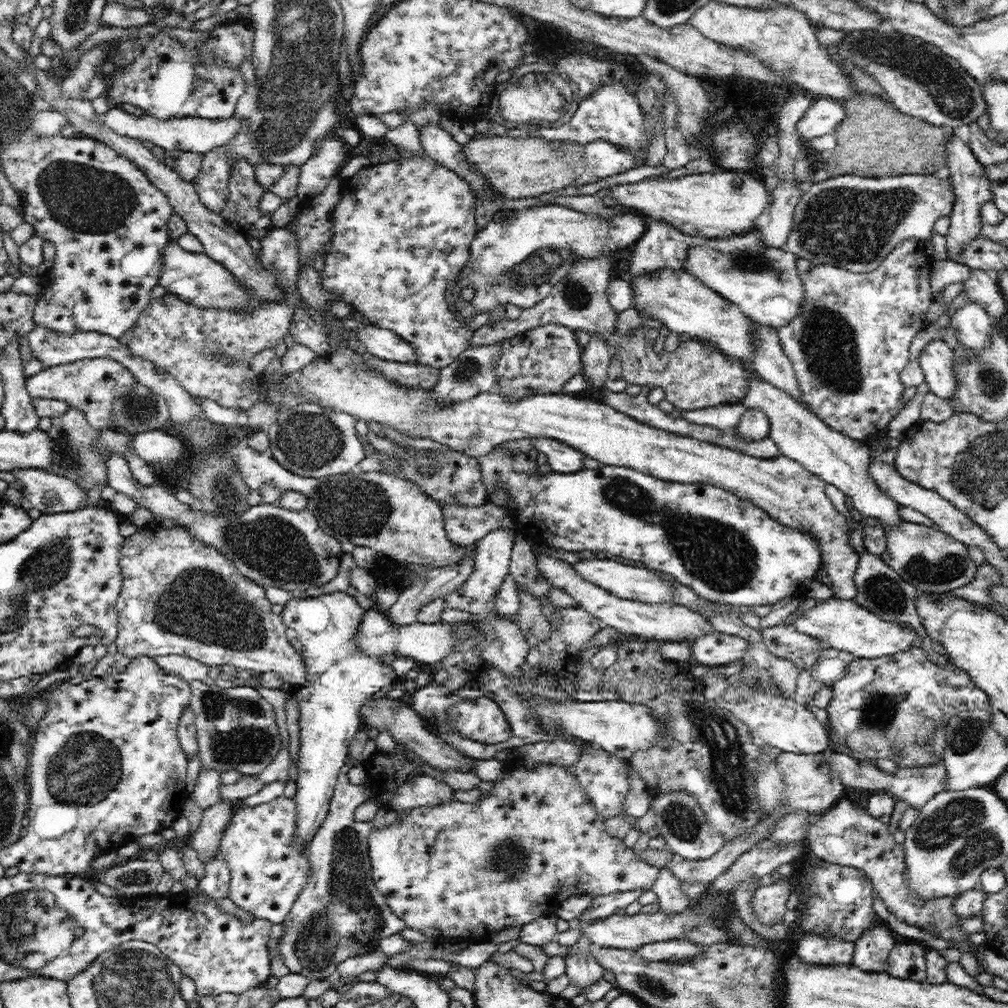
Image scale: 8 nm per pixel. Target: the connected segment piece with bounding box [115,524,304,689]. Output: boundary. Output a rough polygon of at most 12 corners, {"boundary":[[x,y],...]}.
{"boundary":[[158,524],[125,538],[119,653],[302,657],[265,588]]}

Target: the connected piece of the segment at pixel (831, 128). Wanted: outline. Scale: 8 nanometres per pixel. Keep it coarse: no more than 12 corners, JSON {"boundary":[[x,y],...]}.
{"boundary":[[816,97],[798,123],[805,143],[836,133],[845,98]]}

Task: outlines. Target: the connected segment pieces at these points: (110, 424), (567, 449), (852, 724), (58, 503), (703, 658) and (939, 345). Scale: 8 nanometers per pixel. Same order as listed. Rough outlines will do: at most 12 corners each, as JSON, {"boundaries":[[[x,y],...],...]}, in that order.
{"boundaries":[[[104,357],[42,369],[33,398],[76,408],[94,431],[141,382]],[[539,438],[535,448],[552,470],[568,474],[585,468],[587,456],[558,439]],[[920,647],[856,659],[830,727],[860,761],[933,744],[989,695]],[[28,469],[14,472],[42,513],[90,507],[78,481]],[[712,630],[690,645],[693,662],[716,667],[742,656],[746,641]],[[936,340],[919,361],[931,391],[954,401],[960,381],[952,348]]]}

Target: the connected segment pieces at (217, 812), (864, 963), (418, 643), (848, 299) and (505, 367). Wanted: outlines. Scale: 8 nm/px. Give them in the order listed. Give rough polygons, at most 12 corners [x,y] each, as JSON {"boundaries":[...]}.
{"boundaries":[[[226,799],[203,814],[187,838],[203,864],[220,852],[233,818]],[[878,924],[855,942],[852,963],[888,973],[895,949],[888,927]],[[370,609],[359,641],[372,656],[393,650],[417,664],[438,662],[450,625],[397,626]],[[922,241],[820,265],[779,330],[800,401],[884,430],[934,301]],[[558,324],[504,344],[496,391],[558,393],[582,347]]]}

